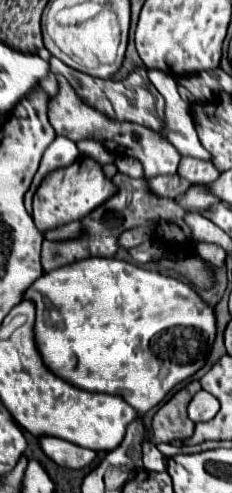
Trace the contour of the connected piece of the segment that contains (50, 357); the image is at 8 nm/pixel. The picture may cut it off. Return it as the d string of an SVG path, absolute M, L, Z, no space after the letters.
M93 257L93 259L81 259L77 263L71 263L69 267L61 267L57 271L49 271L43 273L41 279L37 279L37 283L33 283L31 287L31 301L37 307L37 321L35 321L35 339L37 339L37 351L41 351L41 359L45 359L45 365L59 375L61 379L65 379L67 383L73 383L79 389L87 389L87 391L95 391L95 393L109 393L109 395L121 395L131 407L135 407L139 411L139 415L143 415L145 411L149 411L151 407L159 405L165 395L181 381L189 379L197 369L203 367L205 357L209 353L209 347L213 345L215 339L215 313L213 309L195 293L195 289L179 279L173 279L169 275L163 275L159 271L147 271L141 269L137 265L125 263L125 261L117 261L117 259L105 259L105 257Z

